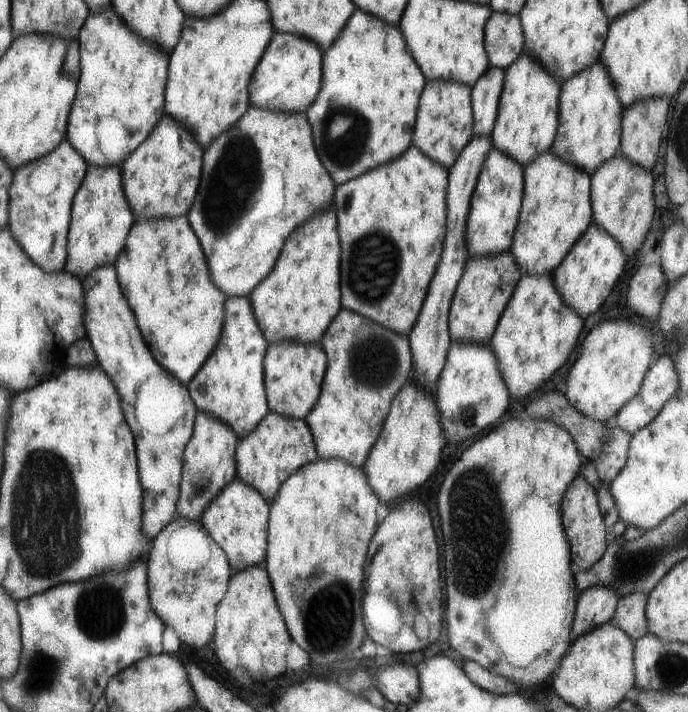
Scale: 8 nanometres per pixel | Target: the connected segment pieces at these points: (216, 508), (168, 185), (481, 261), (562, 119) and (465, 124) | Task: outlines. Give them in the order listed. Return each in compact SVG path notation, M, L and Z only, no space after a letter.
M234 479L208 504L201 523L216 544L224 550L228 564L242 570L265 560L268 550L269 502L251 486Z
M164 114L144 144L140 144L122 166L124 196L136 212L134 216L144 216L146 220L188 214L201 181L204 151L192 132L178 120L172 120L172 116Z
M510 250L496 256L474 256L467 260L449 310L449 331L452 342L462 342L462 344L472 342L486 346L521 276L522 272L516 266L516 260Z
M602 62L577 72L561 86L558 104L558 130L551 146L552 154L588 172L590 176L604 162L618 154L624 106L616 94L616 86Z
M427 80L424 92L418 103L418 118L414 128L414 146L420 148L432 160L452 168L464 146L474 136L474 118L472 110L473 86L447 80Z

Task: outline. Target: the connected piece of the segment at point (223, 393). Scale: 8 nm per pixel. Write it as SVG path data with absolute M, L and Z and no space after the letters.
M228 298L224 304L224 328L220 334L220 340L212 352L212 356L206 360L206 364L194 375L190 380L190 396L196 403L198 412L206 412L208 416L228 424L232 428L232 432L236 432L238 440L242 440L243 436L248 436L250 432L254 432L254 428L260 424L260 421L268 411L266 387L264 382L264 357L267 353L268 342L264 338L264 334L260 332L258 320L252 312L252 302L248 298Z

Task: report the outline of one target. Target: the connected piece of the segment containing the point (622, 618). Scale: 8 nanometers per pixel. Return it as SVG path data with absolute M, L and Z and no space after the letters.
M634 592L634 594L620 597L618 606L613 612L612 624L616 624L620 632L626 632L632 638L632 642L640 640L648 633L647 600L648 595L645 592Z

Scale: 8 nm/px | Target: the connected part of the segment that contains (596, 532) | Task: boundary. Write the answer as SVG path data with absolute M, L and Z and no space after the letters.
M576 476L562 497L561 518L571 546L573 572L582 572L592 568L602 558L608 548L610 535L600 512L597 492L583 476Z

